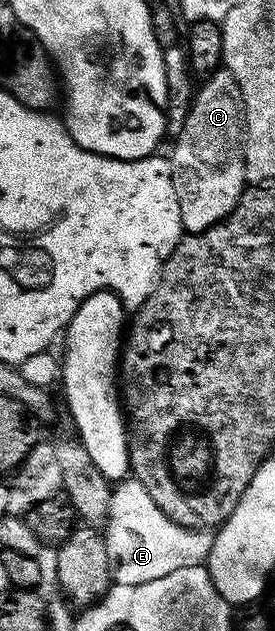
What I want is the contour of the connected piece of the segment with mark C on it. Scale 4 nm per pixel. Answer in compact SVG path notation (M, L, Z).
M220 67L206 78L207 81L203 86L201 84L194 90L194 97L191 98L191 106L188 107L188 114L185 115L184 127L182 127L178 136L174 138L171 153L169 152L169 160L171 162L171 178L173 179L173 191L177 191L177 199L181 207L181 223L187 233L200 233L209 227L213 227L218 221L224 221L233 211L233 207L237 207L237 199L241 199L245 186L248 184L245 175L245 155L243 154L243 146L245 144L245 114L243 112L243 96L237 87L237 83L233 79L233 75L226 67Z

